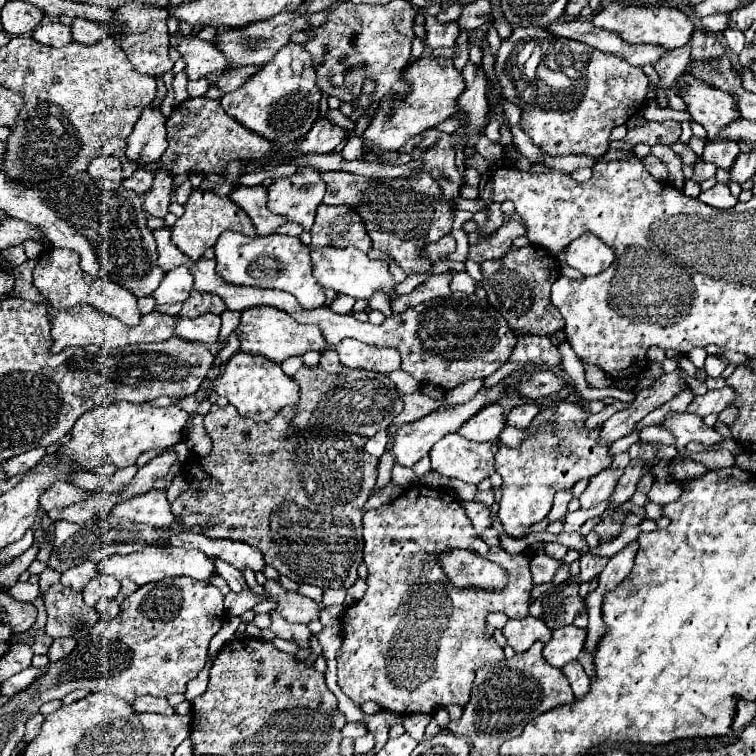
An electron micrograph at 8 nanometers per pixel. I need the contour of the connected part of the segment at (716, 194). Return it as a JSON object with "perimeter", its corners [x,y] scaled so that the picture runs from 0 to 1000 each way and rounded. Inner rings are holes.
{"perimeter":[[[946,243],[940,251],[927,254],[925,262],[927,262],[927,267],[933,267],[943,275],[954,275],[954,278],[962,278],[962,275],[975,270],[975,262],[964,254],[962,243]]]}

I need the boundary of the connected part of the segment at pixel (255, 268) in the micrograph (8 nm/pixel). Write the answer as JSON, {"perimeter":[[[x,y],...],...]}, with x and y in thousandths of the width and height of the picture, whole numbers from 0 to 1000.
{"perimeter":[[[295,307],[284,323],[287,362],[306,376],[364,381],[385,386],[401,407],[422,407],[430,402],[430,384],[411,362],[411,328],[398,323],[396,315],[358,310],[358,312],[321,312],[316,307]]]}

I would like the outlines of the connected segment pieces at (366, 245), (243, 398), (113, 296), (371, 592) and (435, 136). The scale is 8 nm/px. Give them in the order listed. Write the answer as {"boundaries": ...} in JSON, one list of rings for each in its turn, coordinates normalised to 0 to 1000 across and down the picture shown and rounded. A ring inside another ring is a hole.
{"boundaries":[[[[425,270],[411,302],[411,315],[411,328],[467,325],[480,333],[488,333],[491,328],[491,315],[480,299],[480,288],[475,288],[464,272]]],[[[313,466],[298,481],[295,497],[284,505],[284,519],[298,524],[303,534],[313,540],[313,545],[335,558],[356,558],[369,548],[372,540],[396,532],[396,508],[380,497],[366,479],[356,479],[348,471]]],[[[60,328],[54,333],[49,352],[44,354],[44,376],[73,410],[89,410],[104,402],[120,402],[131,413],[142,418],[152,418],[168,431],[181,431],[187,421],[181,410],[181,392],[176,392],[171,384],[165,384],[152,373],[144,373],[139,368],[126,368],[110,360],[104,352],[104,336],[89,328]]],[[[557,640],[536,648],[536,653],[530,653],[517,667],[485,675],[480,680],[480,712],[480,743],[488,751],[485,783],[472,799],[456,807],[451,820],[454,852],[446,862],[451,913],[470,931],[493,926],[504,931],[504,937],[525,944],[570,944],[581,934],[615,934],[631,884],[668,870],[655,844],[642,836],[642,815],[647,810],[668,810],[673,817],[697,815],[705,778],[700,738],[694,733],[676,735],[660,722],[647,725],[636,712],[631,712],[628,698],[623,696],[623,688],[604,659],[589,648],[575,648]],[[597,725],[618,725],[665,749],[671,757],[671,775],[665,780],[628,780],[628,775],[618,780],[602,780],[581,749],[581,735]]],[[[569,169],[550,183],[538,185],[538,190],[528,198],[528,204],[538,204],[544,212],[557,212],[560,220],[546,225],[541,235],[549,235],[554,228],[567,228],[581,249],[586,251],[586,262],[591,267],[602,267],[607,259],[607,249],[612,243],[612,233],[602,220],[602,198],[597,193],[597,180]]]]}

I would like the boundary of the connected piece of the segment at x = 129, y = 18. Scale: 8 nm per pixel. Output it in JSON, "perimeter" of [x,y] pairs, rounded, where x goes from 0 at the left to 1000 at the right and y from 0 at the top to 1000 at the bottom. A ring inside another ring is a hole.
{"perimeter":[[[171,3],[152,13],[149,29],[152,29],[152,34],[163,34],[163,40],[152,42],[149,48],[152,48],[152,56],[157,58],[157,63],[176,82],[179,93],[197,98],[197,101],[210,101],[229,90],[231,82],[224,77],[221,26],[224,26],[224,19],[218,11],[210,11],[202,5],[189,5],[189,3]]]}

